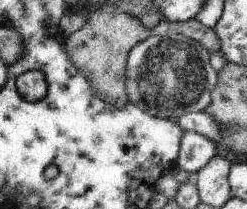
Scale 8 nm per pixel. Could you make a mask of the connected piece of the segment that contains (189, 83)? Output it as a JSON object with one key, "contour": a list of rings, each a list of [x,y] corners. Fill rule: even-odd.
{"contour":[[[151,35],[136,44],[126,60],[128,99],[151,116],[177,119],[205,111],[212,103],[218,72],[209,63],[210,52],[196,40],[183,35]]]}

